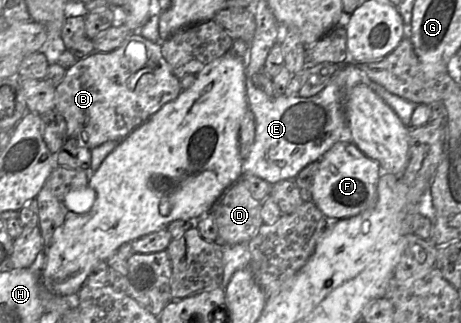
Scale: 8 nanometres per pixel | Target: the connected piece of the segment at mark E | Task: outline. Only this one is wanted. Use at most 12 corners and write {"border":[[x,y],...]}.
{"border":[[346,66],[312,97],[246,77],[255,139],[243,173],[295,179],[352,142],[344,101],[370,87],[405,126],[418,104]]}

